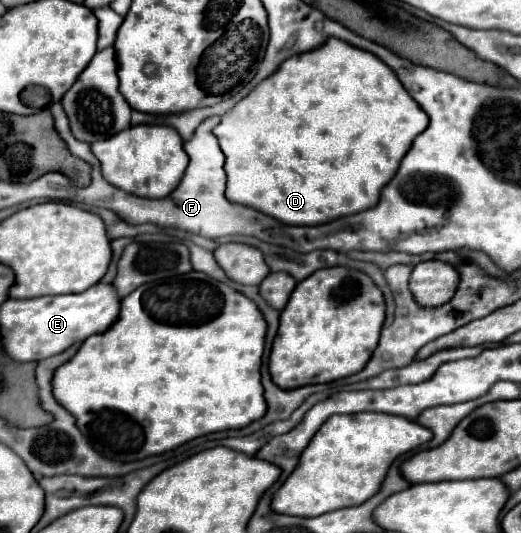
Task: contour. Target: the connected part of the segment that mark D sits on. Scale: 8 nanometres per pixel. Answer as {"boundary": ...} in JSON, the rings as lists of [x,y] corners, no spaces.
{"boundary":[[[332,37],[316,51],[286,59],[278,71],[238,101],[214,129],[226,155],[226,199],[264,211],[280,223],[300,227],[366,211],[378,203],[382,187],[392,181],[412,141],[426,127],[428,115],[406,93],[388,65],[376,55]]]}

